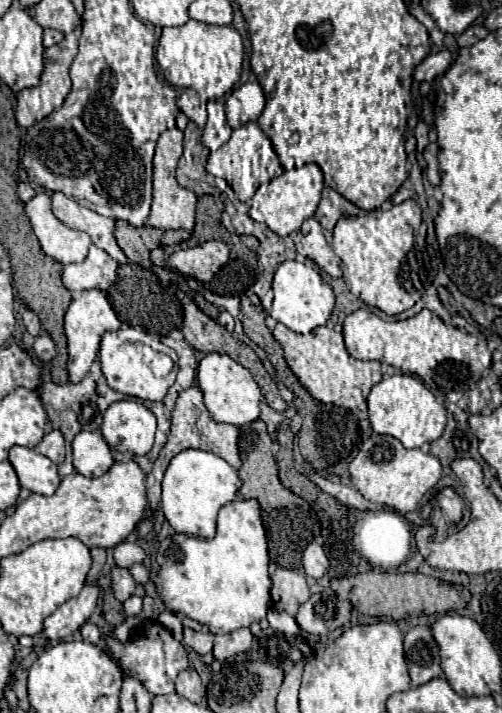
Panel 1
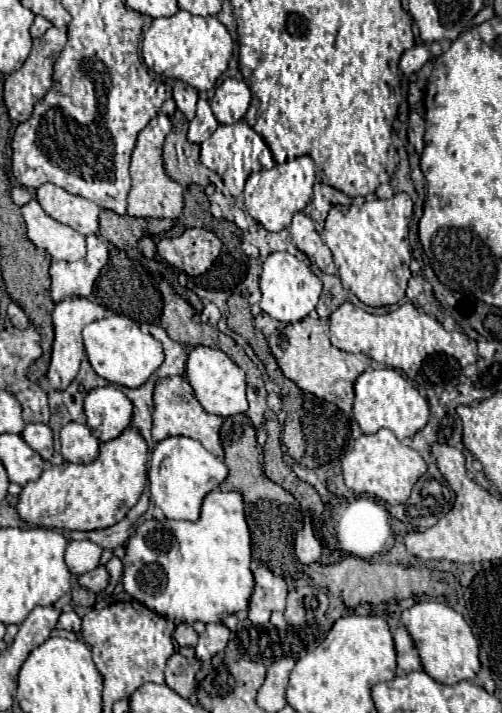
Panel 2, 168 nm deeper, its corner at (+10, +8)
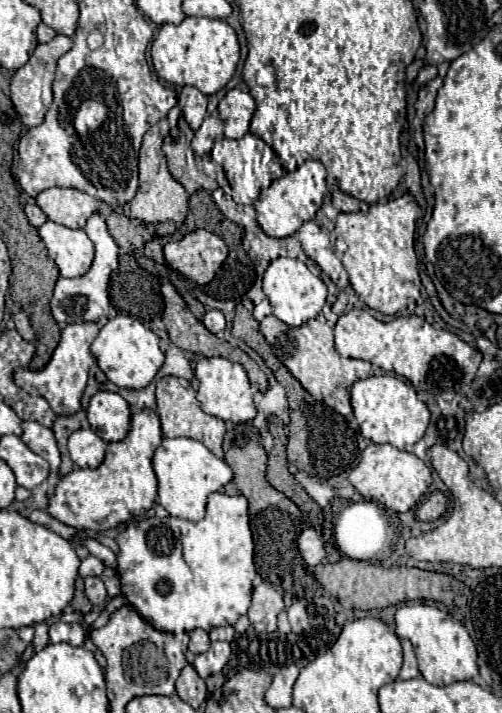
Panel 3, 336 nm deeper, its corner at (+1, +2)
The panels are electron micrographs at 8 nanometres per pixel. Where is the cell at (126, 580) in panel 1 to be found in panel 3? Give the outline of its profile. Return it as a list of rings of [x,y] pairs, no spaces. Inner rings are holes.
[[[87,577],[87,579],[85,579],[85,593],[87,593],[89,601],[91,601],[95,607],[105,605],[105,601],[107,601],[107,589],[105,589],[101,577]]]

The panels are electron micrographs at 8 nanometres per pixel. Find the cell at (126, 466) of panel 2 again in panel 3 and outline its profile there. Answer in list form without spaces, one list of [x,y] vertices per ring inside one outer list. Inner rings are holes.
[[[151,409],[137,411],[131,417],[131,429],[119,443],[109,443],[105,461],[97,469],[73,469],[55,485],[55,493],[47,501],[45,513],[53,519],[83,531],[103,533],[137,515],[145,515],[157,499],[157,475],[153,471],[153,455],[161,445],[159,415]]]

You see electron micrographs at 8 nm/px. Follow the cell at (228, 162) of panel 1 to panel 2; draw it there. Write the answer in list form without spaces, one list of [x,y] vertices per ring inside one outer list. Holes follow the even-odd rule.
[[[238,121],[234,125],[220,125],[214,135],[210,136],[210,145],[205,145],[205,141],[200,145],[200,161],[222,177],[232,197],[238,197],[244,191],[250,173],[271,169],[275,165],[270,149],[246,121]]]

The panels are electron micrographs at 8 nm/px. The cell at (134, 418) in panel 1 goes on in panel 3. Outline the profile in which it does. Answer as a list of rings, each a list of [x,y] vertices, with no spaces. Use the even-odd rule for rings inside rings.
[[[101,391],[91,397],[87,419],[91,429],[107,443],[123,441],[131,429],[129,403],[119,393],[111,391]]]

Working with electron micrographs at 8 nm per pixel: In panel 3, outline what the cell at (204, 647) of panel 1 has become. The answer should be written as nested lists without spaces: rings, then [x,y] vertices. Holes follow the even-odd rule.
[[[195,629],[193,633],[191,633],[191,641],[189,641],[189,651],[191,653],[205,653],[209,649],[209,635],[207,635],[207,631],[203,631],[203,629]]]

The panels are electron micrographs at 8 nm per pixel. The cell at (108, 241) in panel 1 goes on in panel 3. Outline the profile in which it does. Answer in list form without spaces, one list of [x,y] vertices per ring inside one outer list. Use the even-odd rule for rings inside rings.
[[[51,187],[39,193],[37,205],[53,223],[65,225],[69,229],[83,229],[87,219],[101,211],[101,203],[95,197],[77,189],[59,187]]]

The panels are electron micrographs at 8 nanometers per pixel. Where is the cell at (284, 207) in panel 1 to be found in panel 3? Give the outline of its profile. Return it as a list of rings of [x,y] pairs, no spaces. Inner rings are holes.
[[[309,159],[301,167],[297,167],[291,173],[285,173],[279,179],[273,179],[273,183],[261,192],[261,195],[253,203],[257,211],[257,223],[269,237],[289,237],[293,235],[305,221],[313,219],[317,209],[323,203],[327,185],[325,185],[325,167],[321,161]]]

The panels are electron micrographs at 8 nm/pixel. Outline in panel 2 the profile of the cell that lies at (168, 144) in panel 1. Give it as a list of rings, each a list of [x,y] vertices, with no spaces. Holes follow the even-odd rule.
[[[159,114],[150,119],[150,123],[138,133],[136,147],[132,153],[132,163],[130,163],[130,173],[132,173],[132,189],[128,193],[128,209],[126,215],[130,217],[144,217],[144,219],[178,219],[182,213],[182,193],[184,189],[180,183],[172,181],[164,167],[162,167],[162,143],[172,128],[171,120],[164,114]]]

